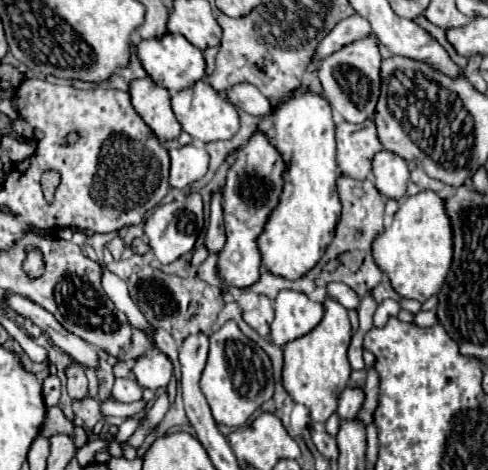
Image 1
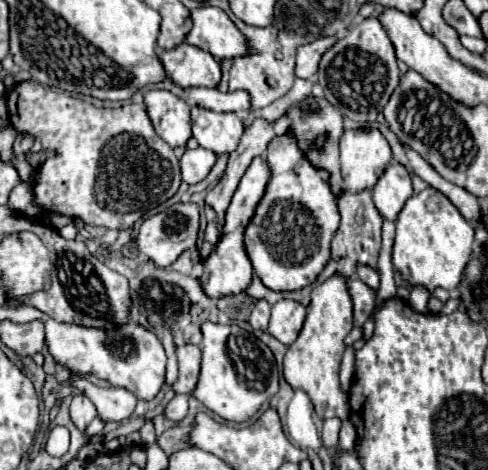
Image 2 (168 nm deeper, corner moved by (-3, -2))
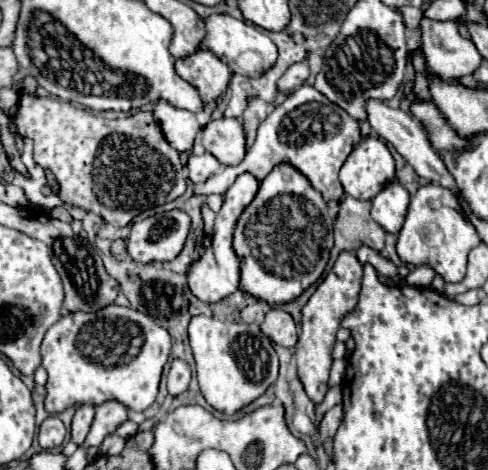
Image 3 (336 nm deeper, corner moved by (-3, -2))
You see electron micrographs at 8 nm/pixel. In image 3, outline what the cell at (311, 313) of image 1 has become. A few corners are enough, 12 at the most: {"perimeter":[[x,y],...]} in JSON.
{"perimeter":[[270,309],[260,327],[270,341],[294,347],[298,327],[282,309]]}

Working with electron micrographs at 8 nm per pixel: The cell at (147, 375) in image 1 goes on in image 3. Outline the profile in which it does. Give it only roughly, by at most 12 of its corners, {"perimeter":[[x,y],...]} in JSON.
{"perimeter":[[120,305],[42,341],[44,407],[158,395],[170,335]]}

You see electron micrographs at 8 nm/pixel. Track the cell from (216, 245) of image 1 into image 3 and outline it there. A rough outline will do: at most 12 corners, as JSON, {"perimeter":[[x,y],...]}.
{"perimeter":[[260,97],[248,101],[242,115],[248,147],[260,121],[264,121],[270,105]]}

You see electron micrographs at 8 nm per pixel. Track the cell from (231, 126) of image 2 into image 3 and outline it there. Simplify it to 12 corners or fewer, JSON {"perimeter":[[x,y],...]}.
{"perimeter":[[216,119],[200,133],[222,165],[246,155],[240,119]]}

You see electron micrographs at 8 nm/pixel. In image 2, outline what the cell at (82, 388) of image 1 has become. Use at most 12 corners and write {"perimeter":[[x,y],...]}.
{"perimeter":[[82,393],[72,397],[70,417],[86,429],[96,417],[96,407]]}

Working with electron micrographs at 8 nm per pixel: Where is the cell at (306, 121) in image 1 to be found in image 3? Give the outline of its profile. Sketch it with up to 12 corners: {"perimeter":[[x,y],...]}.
{"perimeter":[[276,165],[234,229],[240,289],[300,297],[332,249],[326,201]]}

